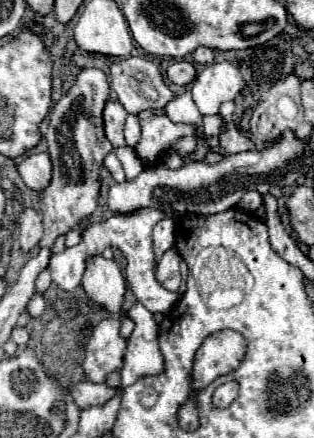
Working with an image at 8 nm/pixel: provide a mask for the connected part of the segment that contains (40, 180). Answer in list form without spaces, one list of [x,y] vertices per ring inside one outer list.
[[[31,153],[17,163],[19,175],[25,185],[35,191],[43,191],[51,181],[51,161],[47,153]]]

